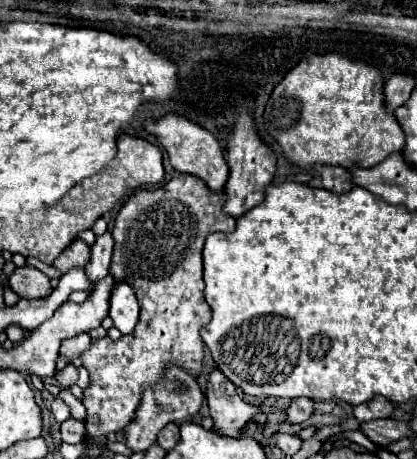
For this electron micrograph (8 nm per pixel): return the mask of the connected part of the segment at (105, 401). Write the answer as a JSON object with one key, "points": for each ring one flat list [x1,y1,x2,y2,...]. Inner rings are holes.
{"points":[[178,173,158,189,138,189,118,211,112,229,114,255,110,273,118,281,132,285,140,303,140,321,134,333,122,335,118,341,112,341,110,337,94,339,90,349,80,355,92,379,84,389,84,407,88,411,86,441,102,443,110,431,122,431,134,419,134,411,142,399,142,387,158,381,168,365,180,365,194,377,200,375,204,343,198,331,212,319,210,307,204,301,202,247,208,233,234,231,236,227,236,219,222,211,224,201,224,191,210,191,202,179,188,173]]}

